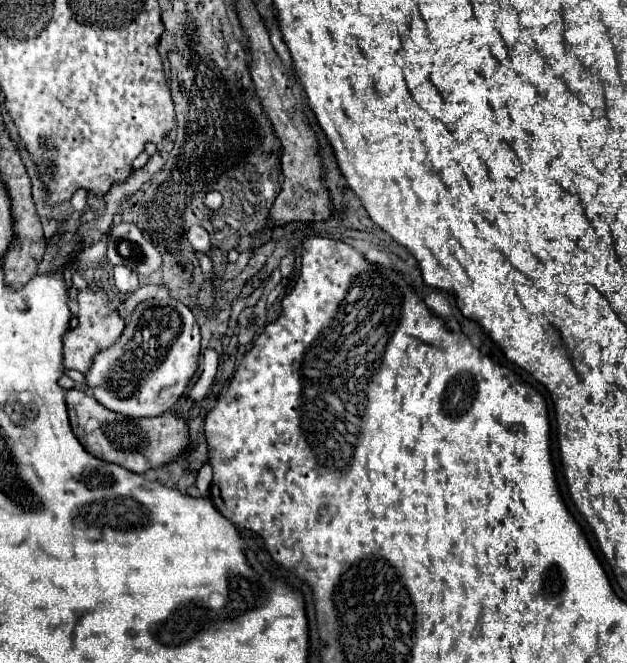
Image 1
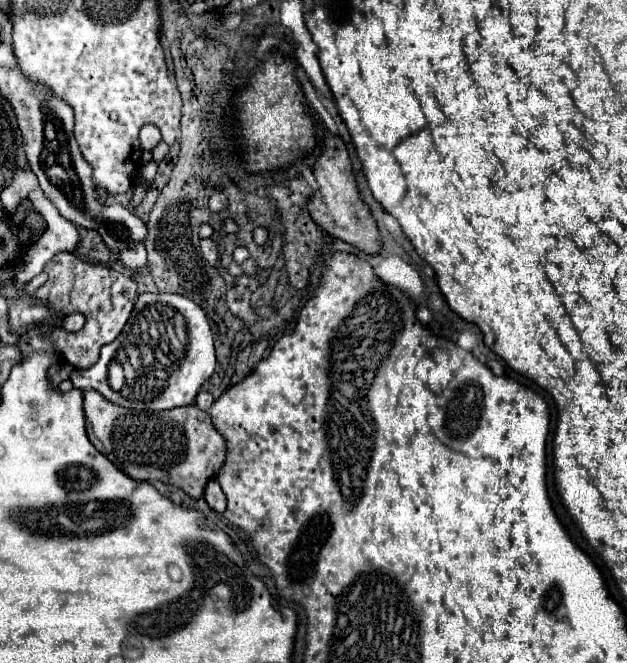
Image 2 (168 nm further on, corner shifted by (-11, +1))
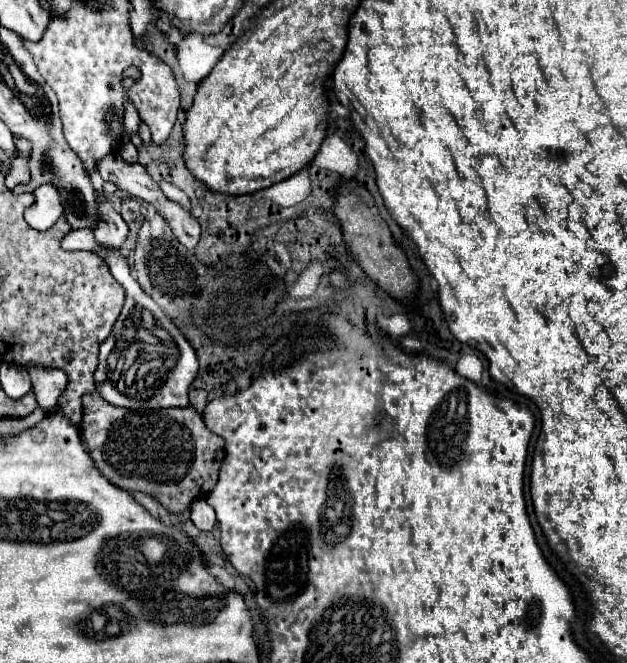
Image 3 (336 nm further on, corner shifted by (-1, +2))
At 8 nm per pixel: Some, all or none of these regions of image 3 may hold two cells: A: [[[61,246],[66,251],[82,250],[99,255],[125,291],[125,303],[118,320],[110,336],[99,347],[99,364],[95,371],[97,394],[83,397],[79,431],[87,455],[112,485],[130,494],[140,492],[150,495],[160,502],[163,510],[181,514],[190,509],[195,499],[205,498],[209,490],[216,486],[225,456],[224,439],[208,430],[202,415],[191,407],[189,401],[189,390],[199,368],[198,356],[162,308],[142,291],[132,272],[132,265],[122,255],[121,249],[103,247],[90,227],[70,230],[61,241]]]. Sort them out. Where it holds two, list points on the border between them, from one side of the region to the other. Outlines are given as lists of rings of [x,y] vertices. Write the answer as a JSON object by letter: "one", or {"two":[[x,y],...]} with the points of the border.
{"A":{"two":[[97,394],[99,393],[116,406],[130,409],[190,406]]}}

